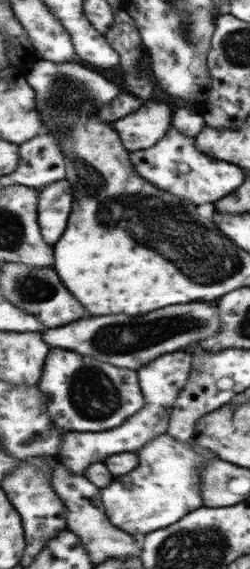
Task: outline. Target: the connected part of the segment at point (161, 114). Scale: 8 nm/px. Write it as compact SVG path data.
M143 103L136 113L130 113L112 123L123 146L129 151L152 147L170 129L170 109L158 103Z

